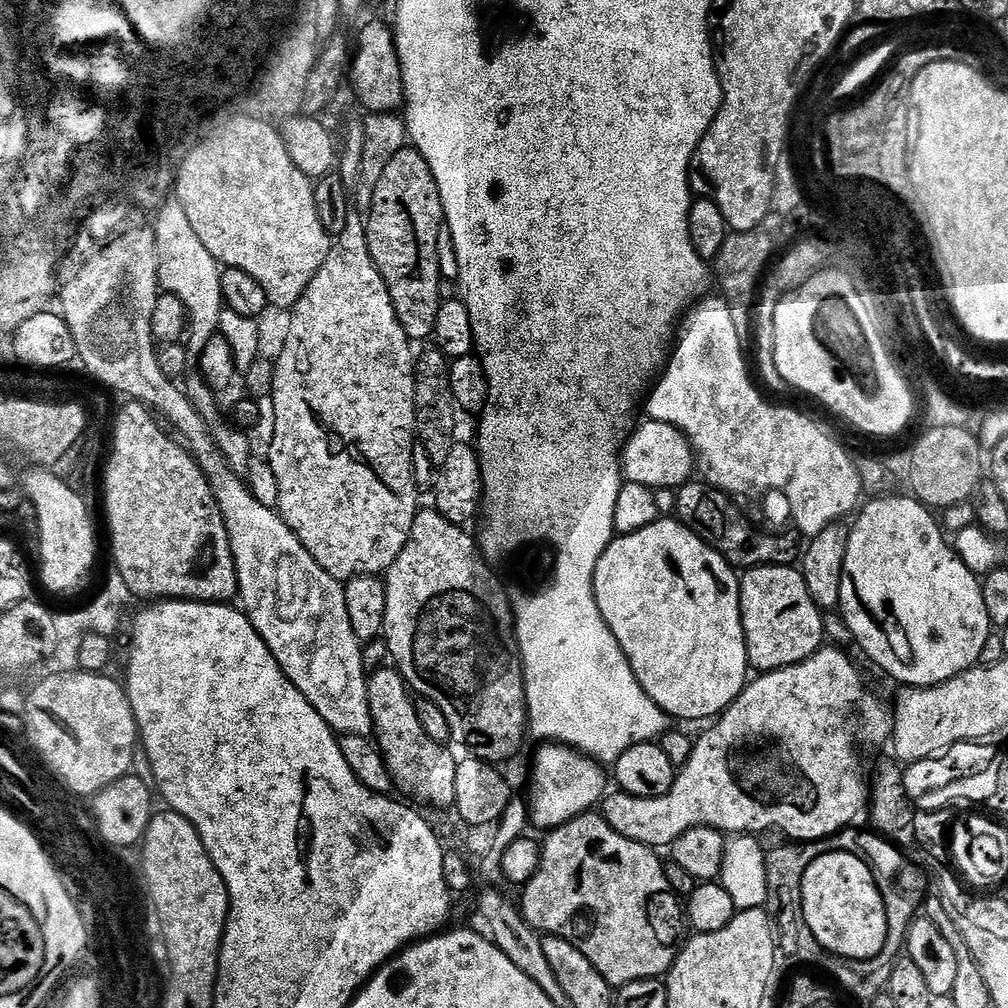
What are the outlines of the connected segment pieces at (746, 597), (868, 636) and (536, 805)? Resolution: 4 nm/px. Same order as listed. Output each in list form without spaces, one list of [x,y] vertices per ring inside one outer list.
[[[760,562],[745,567],[741,571],[744,573],[732,581],[732,615],[741,669],[755,670],[788,663],[814,643],[812,635],[816,632],[816,624],[812,621],[813,609],[806,599],[797,569],[788,566],[784,562]]]
[[[903,499],[896,500],[893,504],[884,504],[888,502],[869,503],[852,520],[852,523],[846,528],[846,543],[841,556],[839,568],[839,581],[837,587],[838,602],[834,609],[834,616],[840,623],[840,632],[843,643],[855,654],[856,658],[868,669],[869,672],[876,673],[881,680],[896,684],[904,690],[923,690],[928,684],[935,680],[941,680],[951,672],[958,672],[969,663],[972,651],[976,648],[976,643],[982,637],[981,616],[976,597],[976,584],[972,579],[962,572],[958,562],[954,562],[949,545],[940,537],[938,529],[932,525],[933,517],[929,513],[923,512],[917,504],[905,502]]]
[[[540,747],[527,761],[532,777],[528,780],[530,820],[533,827],[558,826],[578,811],[591,811],[604,797],[600,766],[582,761],[577,755],[557,747]]]

